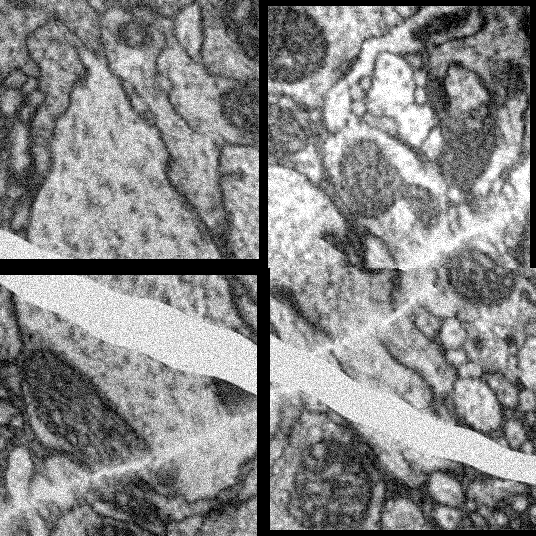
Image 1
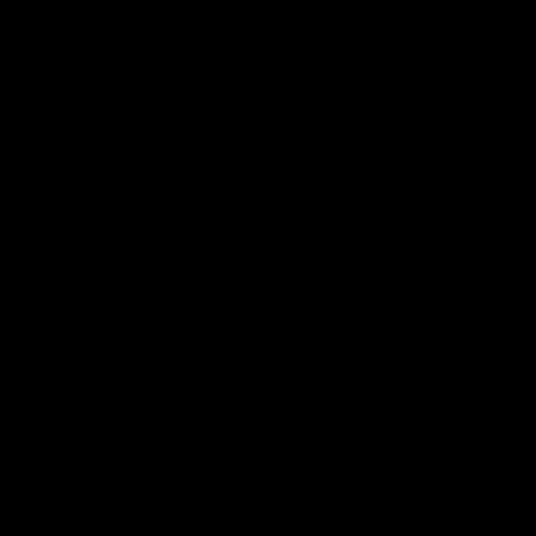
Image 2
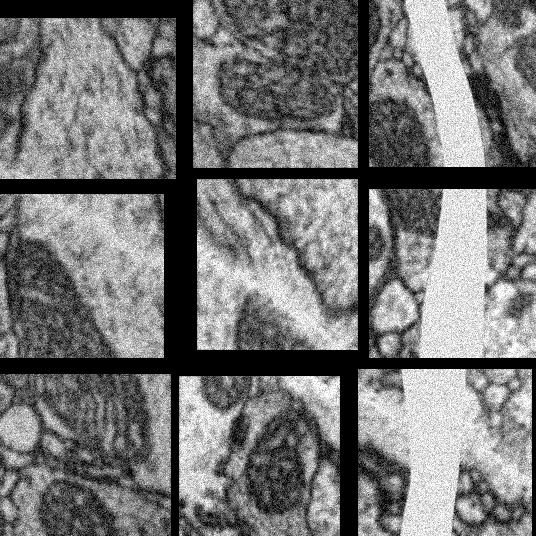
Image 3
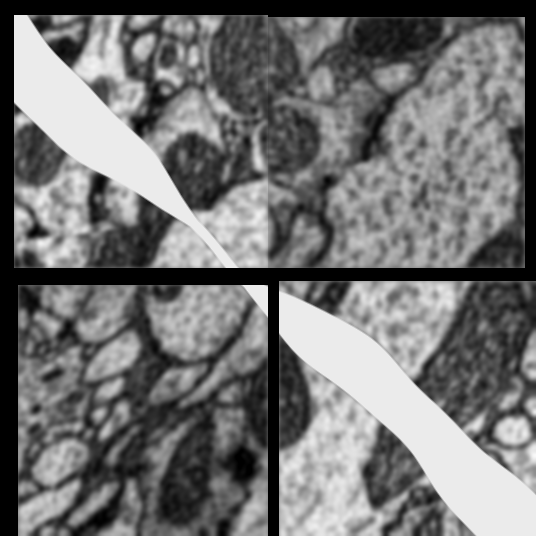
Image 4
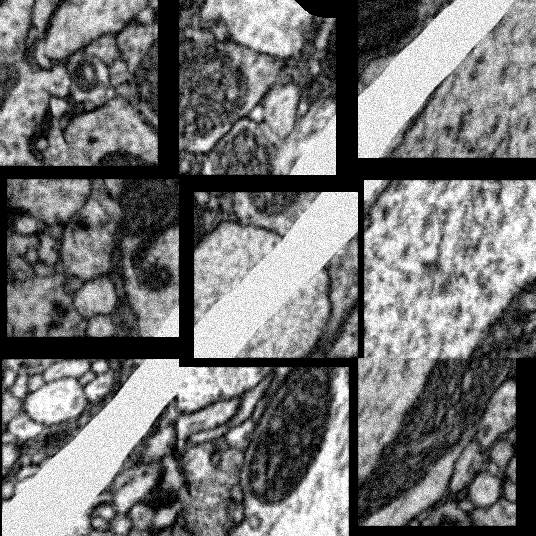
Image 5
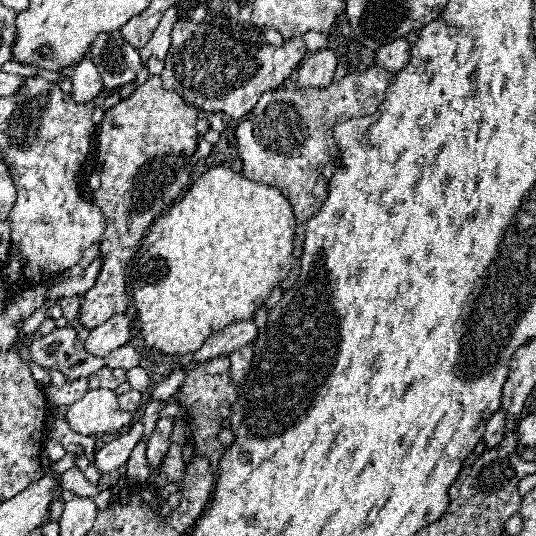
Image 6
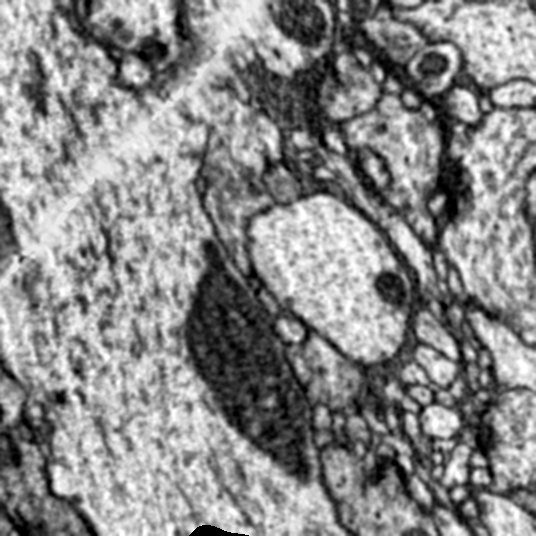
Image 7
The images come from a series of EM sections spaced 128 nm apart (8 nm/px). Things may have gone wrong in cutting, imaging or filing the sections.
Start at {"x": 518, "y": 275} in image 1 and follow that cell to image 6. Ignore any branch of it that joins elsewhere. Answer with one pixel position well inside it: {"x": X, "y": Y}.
{"x": 61, "y": 351}

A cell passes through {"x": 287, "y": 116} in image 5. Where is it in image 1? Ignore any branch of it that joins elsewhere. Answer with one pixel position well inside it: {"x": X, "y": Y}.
{"x": 188, "y": 25}

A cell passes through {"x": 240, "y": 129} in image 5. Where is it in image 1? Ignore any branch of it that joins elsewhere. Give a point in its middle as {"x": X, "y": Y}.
{"x": 224, "y": 111}

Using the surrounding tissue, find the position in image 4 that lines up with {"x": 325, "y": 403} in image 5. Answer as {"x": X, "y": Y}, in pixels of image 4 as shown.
{"x": 301, "y": 368}

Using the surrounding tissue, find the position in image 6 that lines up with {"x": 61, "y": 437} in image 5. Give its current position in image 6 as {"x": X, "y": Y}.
{"x": 106, "y": 453}

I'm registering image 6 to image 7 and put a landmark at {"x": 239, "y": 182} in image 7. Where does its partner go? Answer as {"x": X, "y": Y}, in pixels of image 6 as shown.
{"x": 294, "y": 174}

